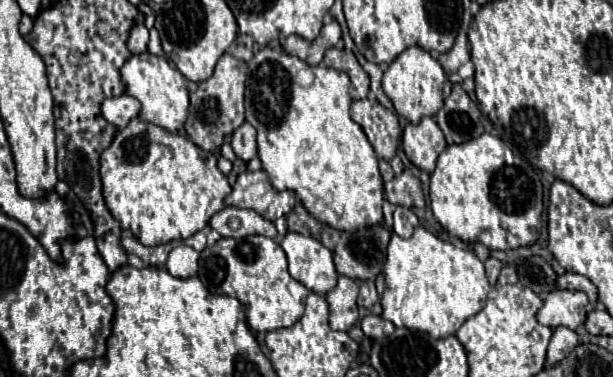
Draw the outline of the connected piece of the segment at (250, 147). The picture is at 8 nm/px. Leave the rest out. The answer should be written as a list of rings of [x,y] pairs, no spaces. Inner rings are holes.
[[[244,122],[232,136],[232,150],[244,162],[256,158],[256,130],[252,124]]]

